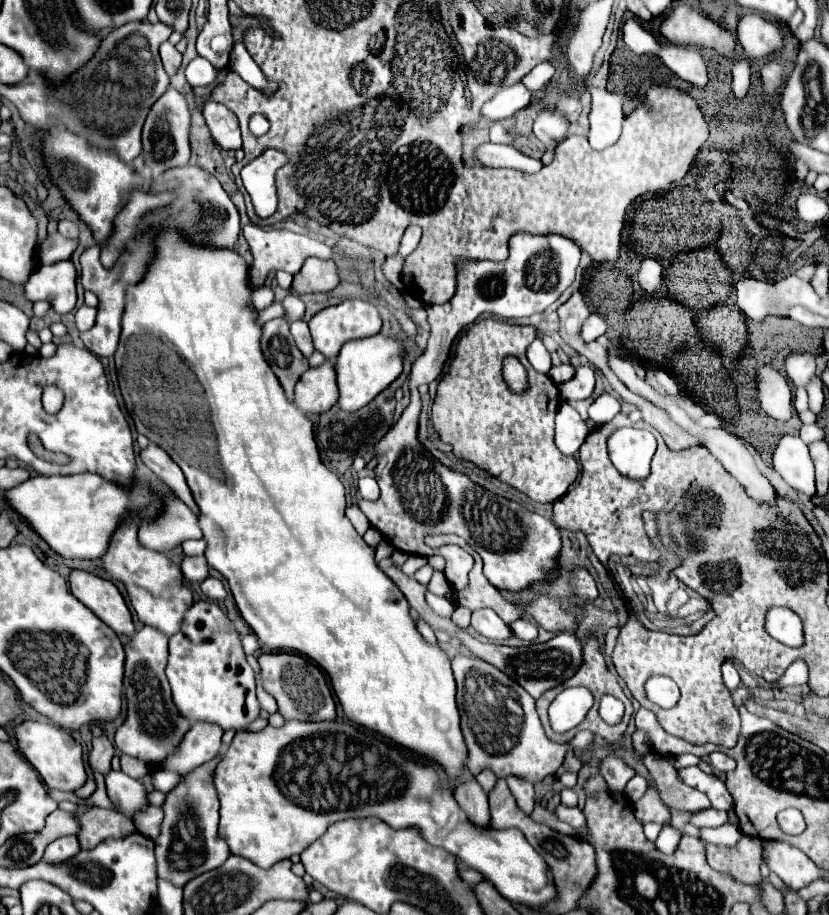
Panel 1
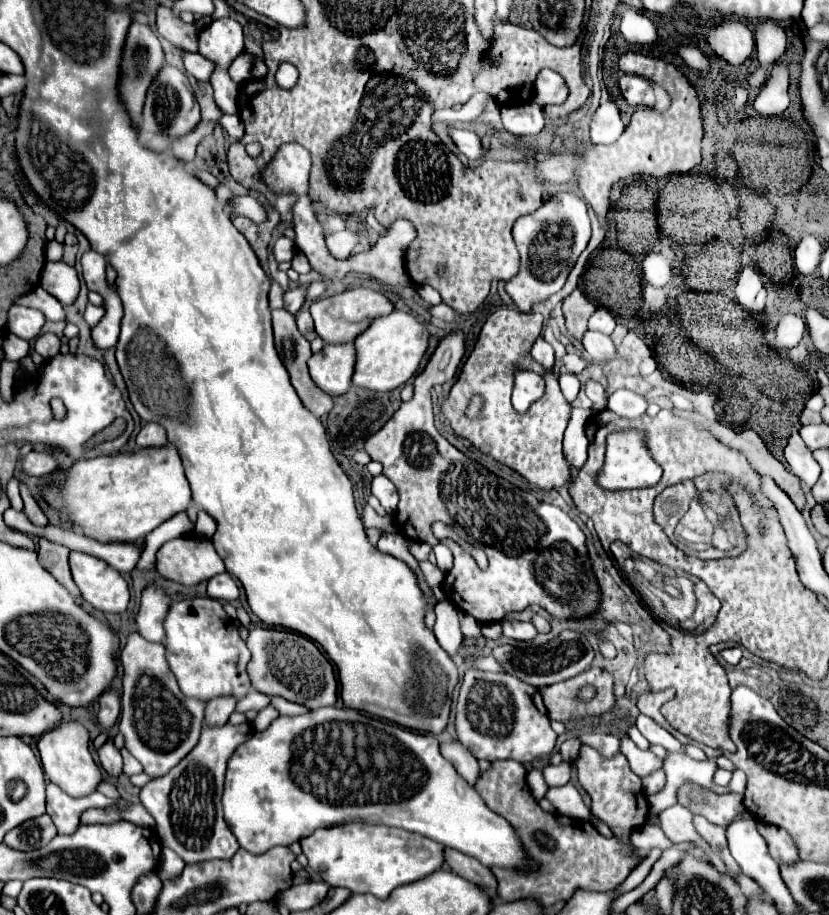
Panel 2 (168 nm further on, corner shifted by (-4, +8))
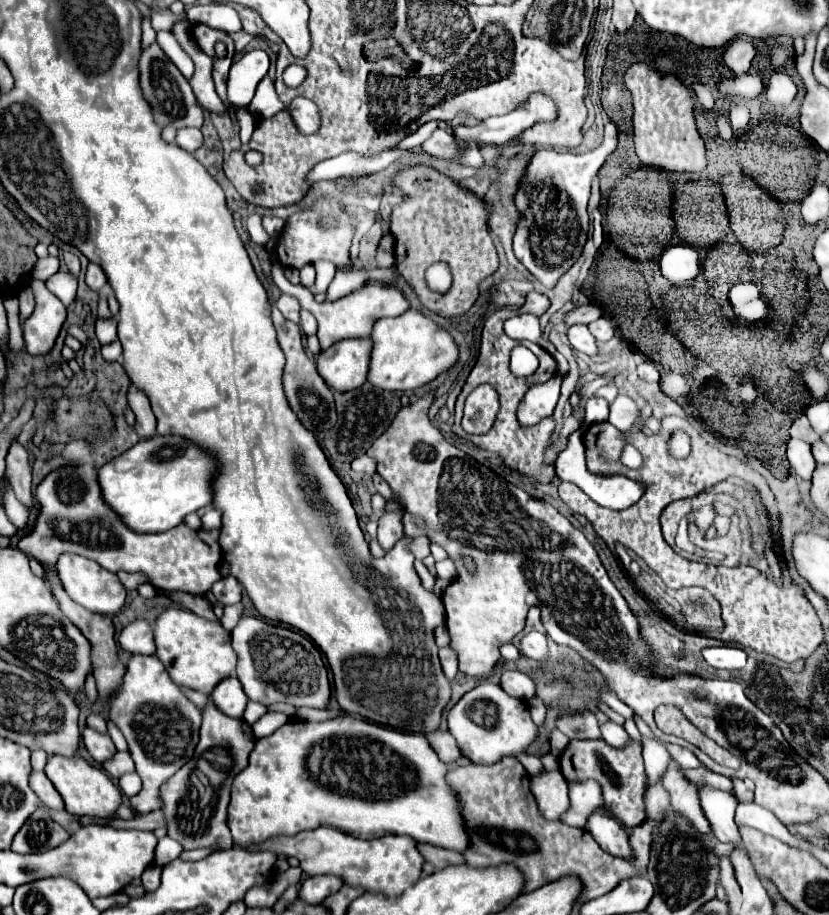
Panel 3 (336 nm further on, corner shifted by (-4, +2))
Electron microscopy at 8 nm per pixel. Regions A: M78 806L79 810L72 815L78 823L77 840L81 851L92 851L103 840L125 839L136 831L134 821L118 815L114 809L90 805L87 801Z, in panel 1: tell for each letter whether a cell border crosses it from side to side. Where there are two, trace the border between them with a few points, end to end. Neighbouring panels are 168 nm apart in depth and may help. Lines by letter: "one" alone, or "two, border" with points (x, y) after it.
A: one

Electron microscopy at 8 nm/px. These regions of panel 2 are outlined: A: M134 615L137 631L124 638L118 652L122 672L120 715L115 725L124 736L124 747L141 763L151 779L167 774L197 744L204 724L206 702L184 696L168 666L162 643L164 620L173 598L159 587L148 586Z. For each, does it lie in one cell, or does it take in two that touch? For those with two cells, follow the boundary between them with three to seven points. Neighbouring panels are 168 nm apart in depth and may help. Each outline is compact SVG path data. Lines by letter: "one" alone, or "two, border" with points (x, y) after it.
A: two, border (136, 632), (149, 642), (161, 643)

